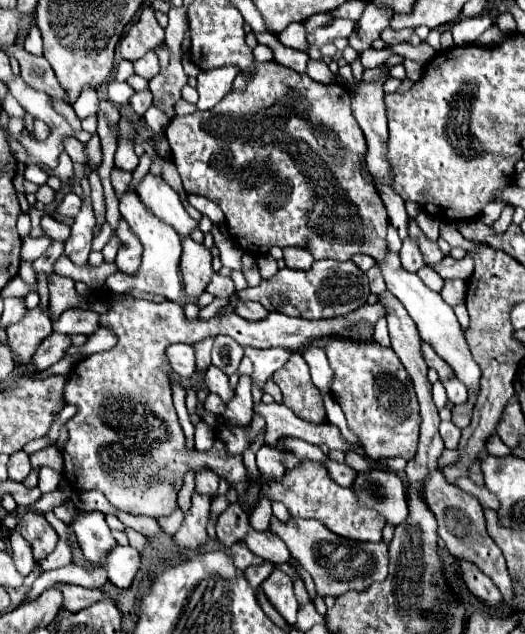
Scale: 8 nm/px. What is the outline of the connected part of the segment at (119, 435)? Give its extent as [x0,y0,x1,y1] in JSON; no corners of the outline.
[63,291,385,517]

